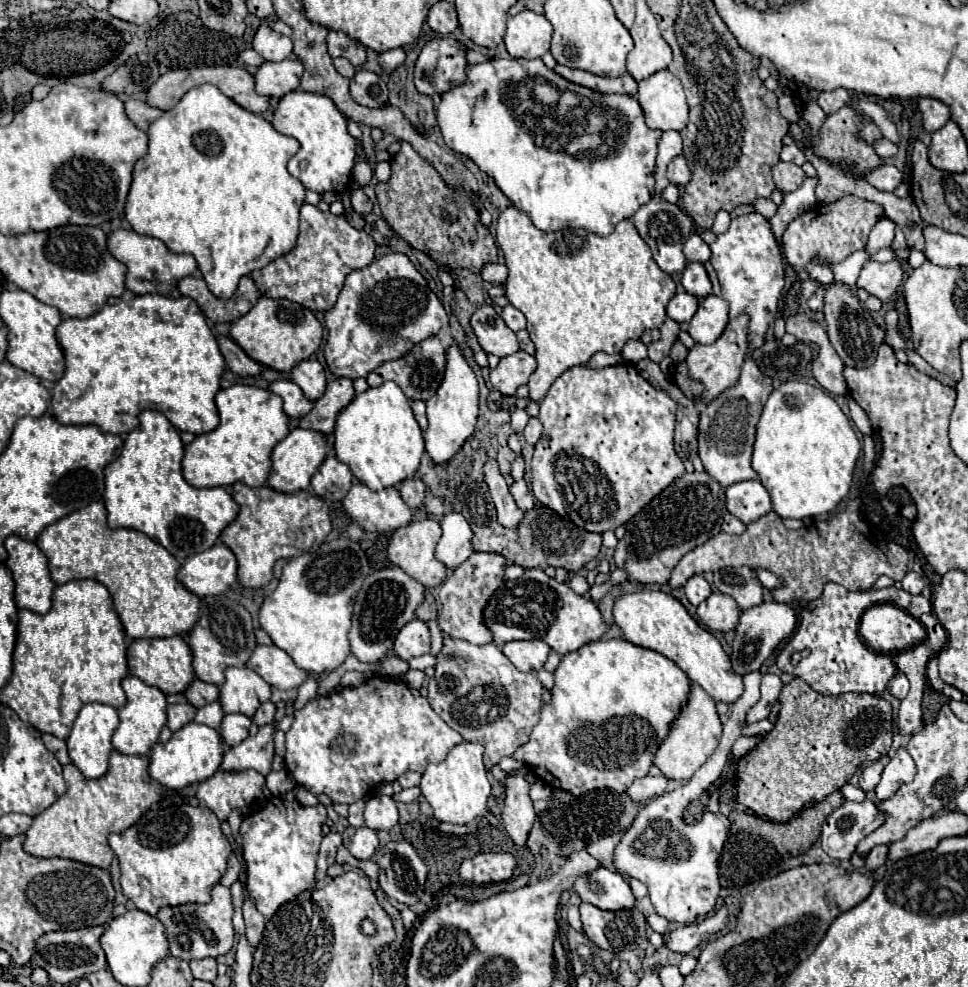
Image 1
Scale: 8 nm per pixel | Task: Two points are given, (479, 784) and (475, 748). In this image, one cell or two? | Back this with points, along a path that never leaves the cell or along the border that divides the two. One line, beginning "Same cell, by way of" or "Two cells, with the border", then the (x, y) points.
Same cell, by way of (465, 766)

